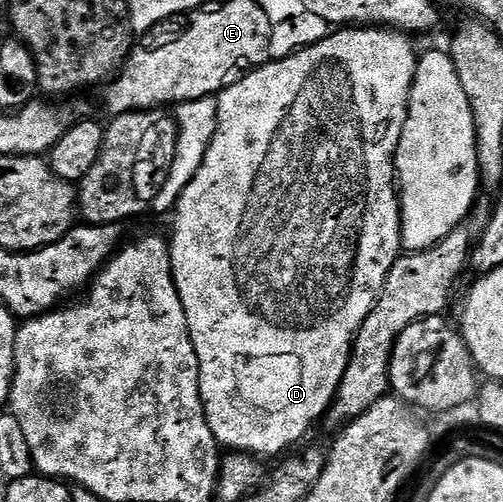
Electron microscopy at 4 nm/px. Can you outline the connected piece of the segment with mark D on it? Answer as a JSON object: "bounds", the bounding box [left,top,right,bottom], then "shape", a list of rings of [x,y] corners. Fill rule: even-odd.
{"bounds":[169,28,419,456],"shape":[[[341,28],[338,34],[321,38],[303,47],[298,54],[291,52],[286,58],[250,69],[246,78],[230,81],[216,95],[217,130],[201,167],[176,202],[169,262],[173,265],[173,283],[185,309],[191,344],[195,348],[205,419],[218,447],[226,451],[246,456],[284,455],[284,450],[295,445],[312,428],[313,421],[332,407],[349,363],[353,336],[372,310],[382,284],[400,257],[403,248],[400,199],[391,171],[408,114],[409,89],[413,86],[419,57],[408,40],[404,33],[392,28]]]}

